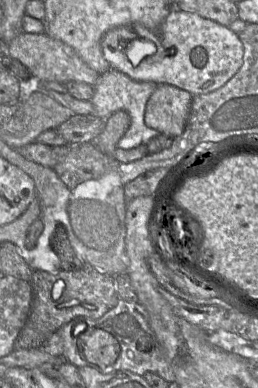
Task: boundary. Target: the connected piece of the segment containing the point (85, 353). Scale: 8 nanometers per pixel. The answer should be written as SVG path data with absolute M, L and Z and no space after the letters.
M88 327L76 338L78 353L88 362L105 368L115 363L120 355L120 345L109 332Z

